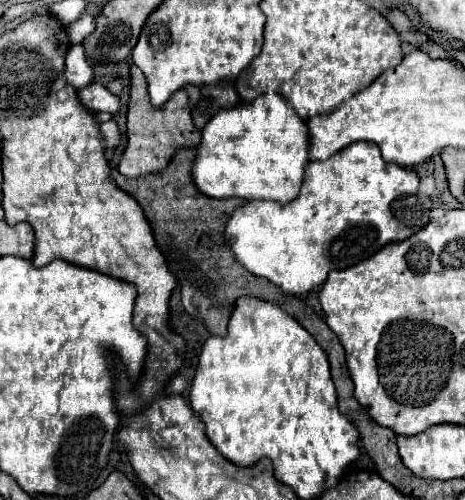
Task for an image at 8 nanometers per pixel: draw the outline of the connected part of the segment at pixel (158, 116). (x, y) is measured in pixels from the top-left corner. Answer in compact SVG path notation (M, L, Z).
M135 65L131 67L131 99L129 99L129 111L127 111L127 149L119 161L119 173L135 179L147 173L161 173L169 161L173 159L175 151L181 147L199 147L201 133L193 127L193 121L189 117L189 105L187 95L183 89L173 93L173 97L161 105L153 107L149 103L147 95L147 81L141 69Z

